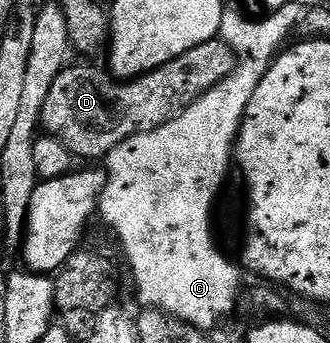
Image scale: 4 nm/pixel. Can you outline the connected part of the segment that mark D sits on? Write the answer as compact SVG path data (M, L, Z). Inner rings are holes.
M214 39L199 47L191 47L191 51L179 55L179 59L171 59L171 63L163 63L163 67L132 79L115 79L112 73L104 68L96 69L93 65L70 64L62 70L48 92L47 101L42 107L40 128L48 136L64 143L73 152L74 158L86 157L89 163L96 162L93 161L96 157L108 158L109 153L119 147L119 143L174 121L188 105L195 103L195 99L231 76L237 69L238 60L236 51L227 42Z

